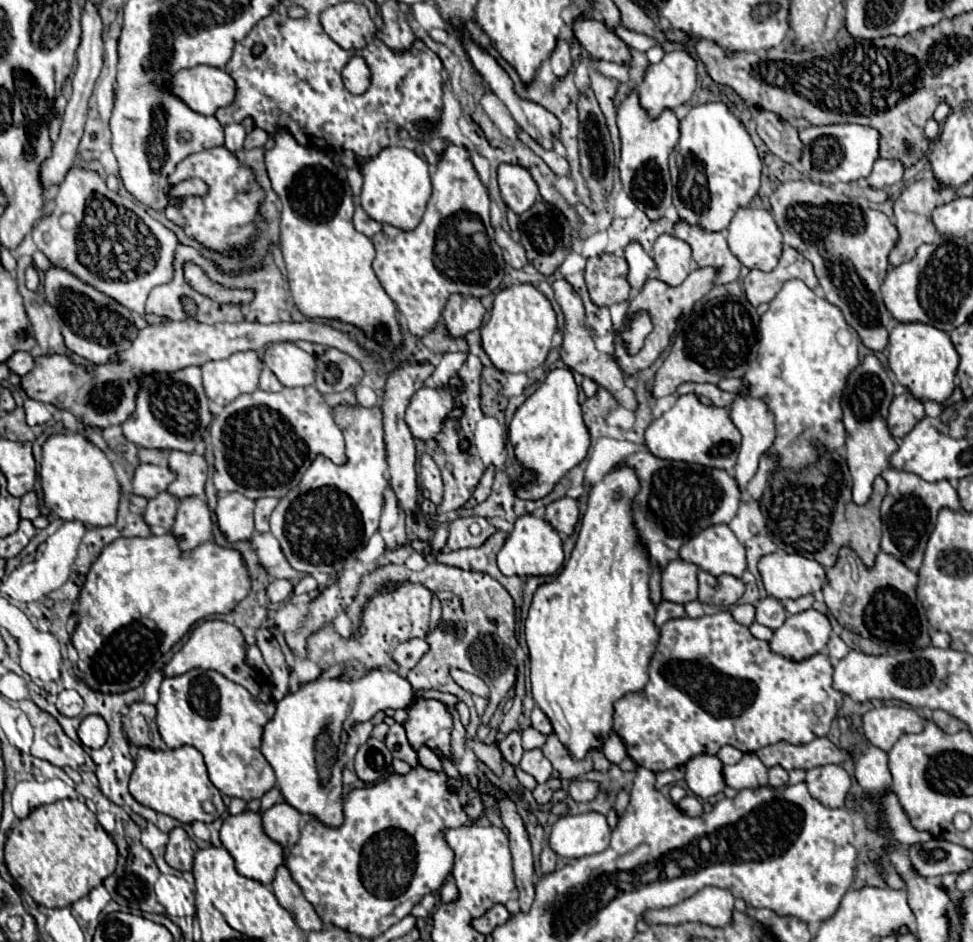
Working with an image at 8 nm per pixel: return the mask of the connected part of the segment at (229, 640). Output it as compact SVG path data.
M208 619L208 621L202 621L198 623L188 641L184 643L184 647L174 653L172 661L164 667L164 675L166 677L174 677L174 675L182 675L194 667L202 667L202 669L214 669L218 673L222 673L224 677L228 677L230 681L246 687L254 697L258 697L260 701L264 703L270 703L272 701L272 685L270 681L260 675L258 671L254 671L252 667L246 665L246 649L248 649L248 643L244 641L244 635L238 627L226 623L226 621L218 621L218 619Z

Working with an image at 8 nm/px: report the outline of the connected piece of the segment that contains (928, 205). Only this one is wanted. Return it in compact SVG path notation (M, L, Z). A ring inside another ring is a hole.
M934 177L930 179L920 179L914 181L912 185L908 185L898 199L894 201L894 217L896 217L896 229L898 229L898 241L894 245L894 249L890 251L890 265L900 265L910 261L916 255L916 249L922 243L932 243L936 239L936 227L930 219L930 213L934 207L942 205L942 203L950 203L956 197L956 189L940 189L938 181Z

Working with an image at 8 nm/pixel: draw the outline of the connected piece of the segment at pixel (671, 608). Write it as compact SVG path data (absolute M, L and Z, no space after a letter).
M660 601L660 605L656 607L656 625L662 627L668 619L674 619L674 617L684 617L684 605L680 603L672 603L672 601Z

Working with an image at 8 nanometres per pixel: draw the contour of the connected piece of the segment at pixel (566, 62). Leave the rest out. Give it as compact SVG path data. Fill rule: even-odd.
M560 35L556 39L556 49L550 55L552 67L554 67L554 75L556 77L564 77L568 73L568 69L572 67L572 57L570 57L570 45L568 41Z

